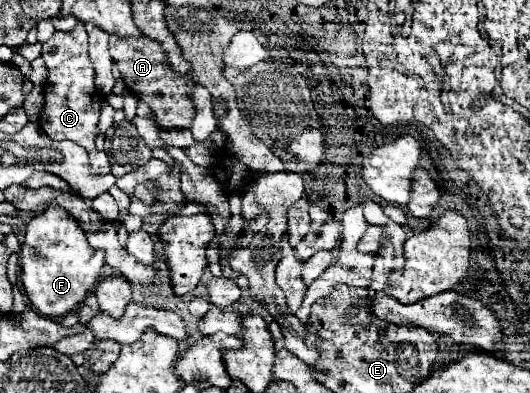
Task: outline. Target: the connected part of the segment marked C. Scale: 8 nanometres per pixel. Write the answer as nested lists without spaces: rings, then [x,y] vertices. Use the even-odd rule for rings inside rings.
[[[78,24],[70,32],[56,32],[42,44],[42,58],[48,68],[48,82],[44,86],[44,106],[40,114],[40,128],[52,140],[72,140],[84,146],[90,154],[94,150],[94,128],[98,126],[102,92],[94,84],[94,68],[88,58],[88,34],[84,24]]]

